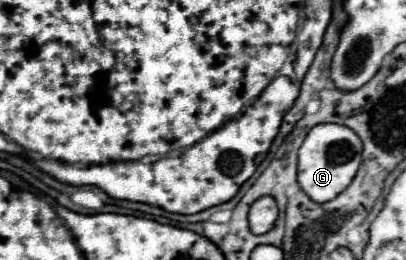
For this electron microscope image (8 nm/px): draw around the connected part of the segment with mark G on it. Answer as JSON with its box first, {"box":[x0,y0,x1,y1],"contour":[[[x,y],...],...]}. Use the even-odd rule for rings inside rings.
{"box":[298,123,362,203],"contour":[[[336,123],[316,125],[308,131],[298,153],[298,183],[312,201],[316,203],[332,201],[340,191],[344,191],[352,183],[360,167],[360,161],[362,141],[352,129]]]}

